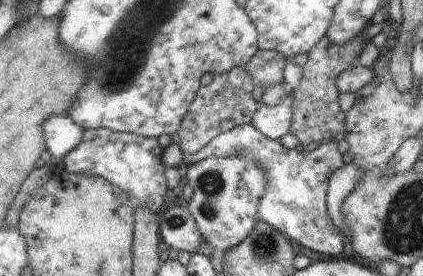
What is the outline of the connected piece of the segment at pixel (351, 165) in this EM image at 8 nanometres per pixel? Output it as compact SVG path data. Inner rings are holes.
M349 162L333 171L328 181L328 213L332 213L332 221L336 221L336 227L348 238L351 238L350 227L346 225L340 208L343 199L357 187L362 176L363 171L354 162Z

